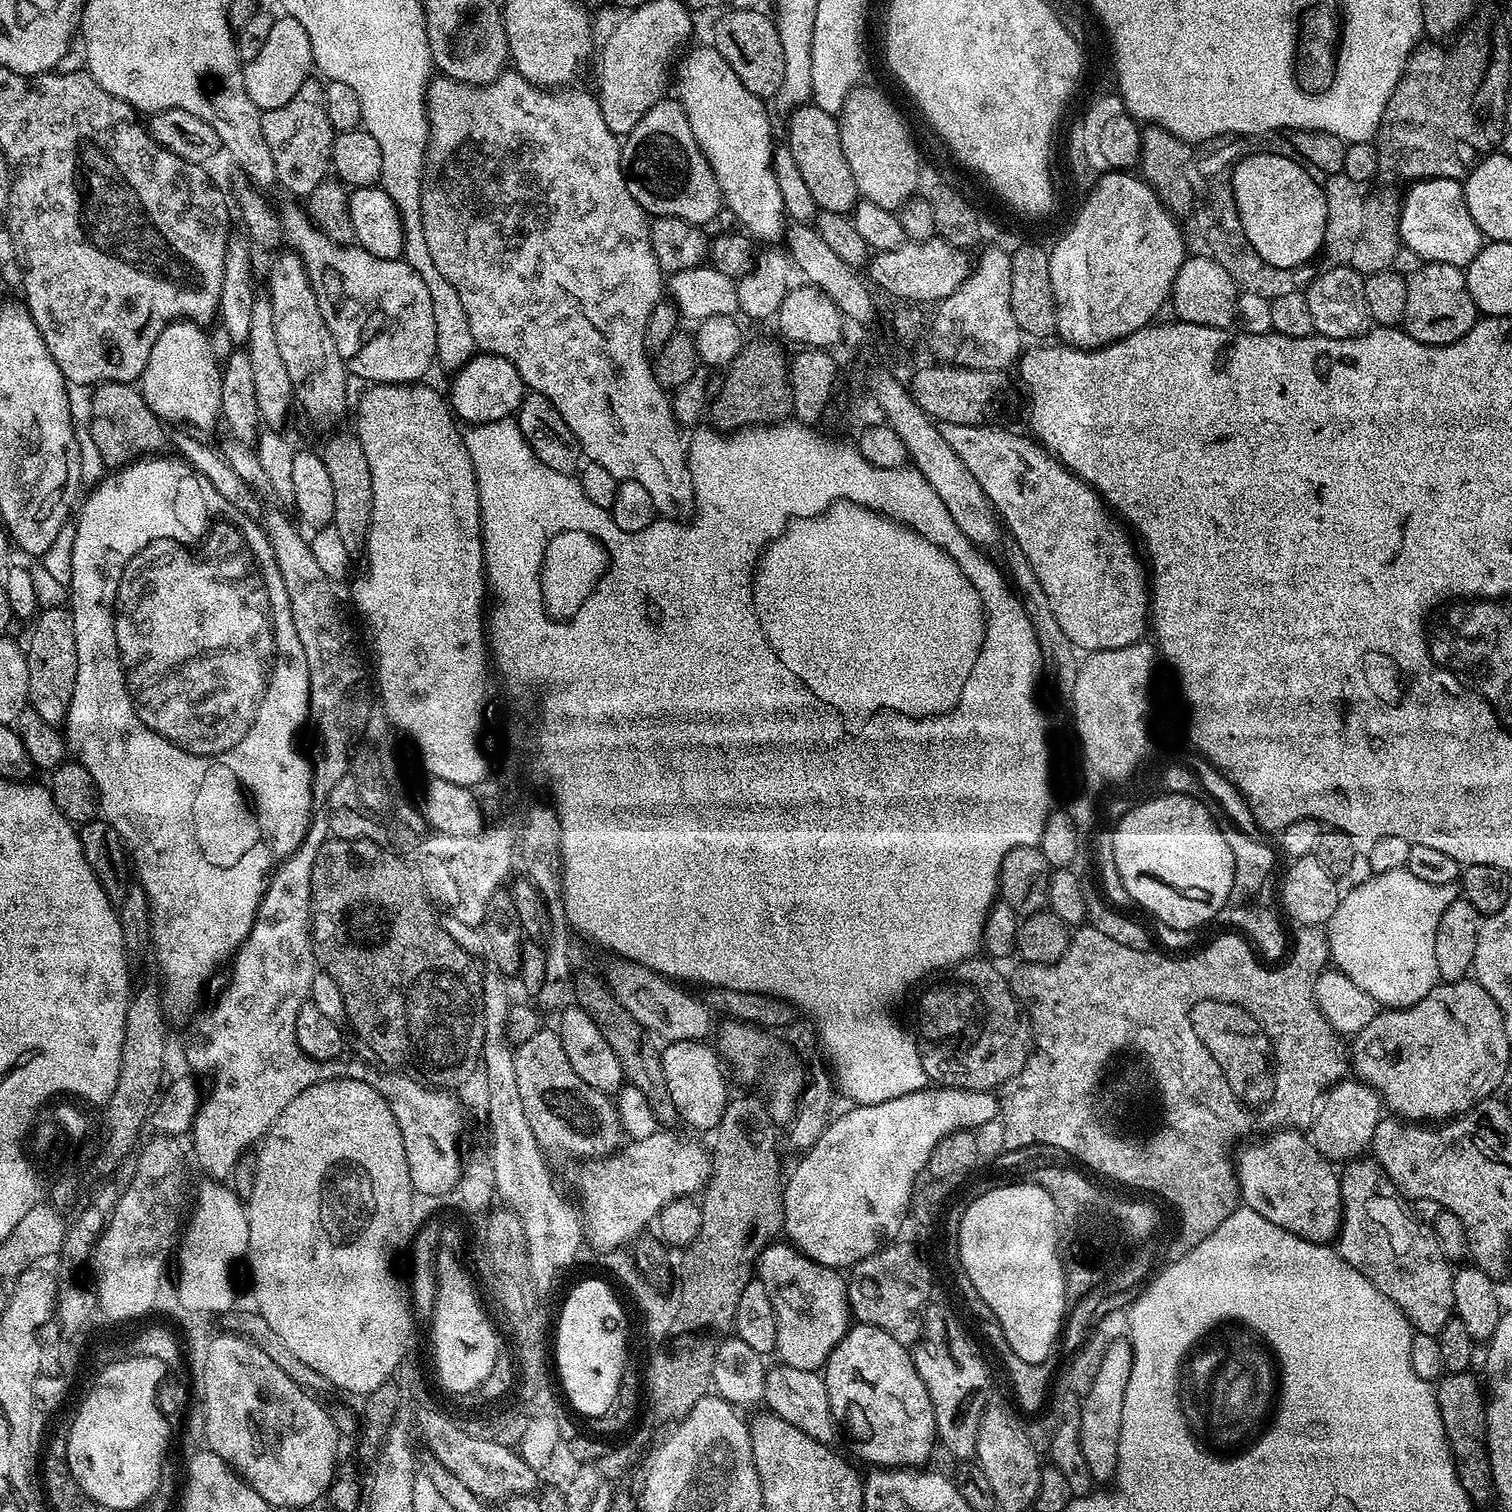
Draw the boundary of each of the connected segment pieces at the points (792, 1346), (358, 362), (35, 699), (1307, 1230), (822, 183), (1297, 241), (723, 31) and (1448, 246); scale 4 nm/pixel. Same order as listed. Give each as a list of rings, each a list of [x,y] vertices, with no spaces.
[[[772,1242],[760,1255],[758,1279],[766,1286],[774,1302],[778,1338],[775,1355],[801,1372],[823,1369],[828,1356],[850,1327],[848,1286],[837,1269],[814,1262],[787,1242]]]
[[[292,208],[284,216],[284,236],[288,239],[288,244],[293,253],[300,257],[304,264],[304,269],[308,275],[310,286],[318,298],[318,310],[322,310],[322,318],[326,318],[326,326],[334,338],[334,346],[338,346],[338,354],[344,359],[344,367],[351,375],[357,376],[369,385],[374,384],[410,384],[420,382],[425,379],[428,367],[436,360],[436,327],[434,326],[434,306],[430,302],[430,290],[426,290],[426,282],[417,272],[405,264],[403,259],[383,260],[374,254],[370,254],[365,248],[359,246],[349,246],[347,244],[336,244],[329,240],[327,234],[321,228],[316,227],[308,218],[307,211]]]
[[[67,607],[48,608],[35,617],[32,637],[26,643],[28,657],[28,702],[46,722],[63,725],[74,682],[78,674],[78,646],[74,638],[72,614]]]
[[[1276,1130],[1253,1140],[1234,1160],[1241,1201],[1262,1214],[1266,1222],[1274,1222],[1298,1238],[1331,1245],[1340,1235],[1340,1213],[1344,1210],[1333,1161],[1318,1154],[1311,1139],[1300,1130]]]
[[[811,102],[799,105],[788,120],[788,140],[786,147],[794,154],[802,178],[814,194],[814,202],[821,212],[851,213],[858,203],[858,193],[854,186],[854,174],[846,166],[846,154],[842,154],[840,126],[833,113],[822,110]]]
[[[1264,152],[1245,155],[1231,176],[1237,212],[1250,246],[1270,266],[1296,270],[1319,248],[1325,247],[1327,210],[1321,181],[1316,181],[1298,161],[1288,156]]]
[[[760,8],[729,10],[716,24],[716,40],[714,47],[720,51],[722,58],[738,74],[742,86],[750,90],[750,94],[761,98],[775,97],[782,86],[784,59],[782,58],[782,42],[776,21]]]
[[[1417,180],[1405,194],[1400,204],[1400,239],[1403,247],[1414,250],[1426,262],[1433,264],[1449,264],[1455,268],[1467,269],[1470,262],[1480,253],[1486,241],[1480,235],[1474,218],[1470,218],[1470,210],[1466,210],[1464,185],[1459,180]]]

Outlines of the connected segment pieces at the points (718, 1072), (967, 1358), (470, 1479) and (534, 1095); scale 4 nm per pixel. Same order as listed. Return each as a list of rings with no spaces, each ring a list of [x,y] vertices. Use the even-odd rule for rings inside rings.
[[[703,1039],[674,1041],[663,1045],[660,1057],[662,1074],[666,1074],[666,1090],[670,1090],[677,1117],[700,1132],[711,1133],[717,1129],[730,1099],[728,1080],[724,1077],[726,1068],[719,1051]]]
[[[932,1302],[924,1310],[924,1330],[911,1349],[918,1378],[922,1378],[926,1394],[930,1394],[930,1402],[934,1406],[939,1443],[956,1462],[968,1462],[975,1457],[980,1420],[990,1400],[984,1395],[984,1369],[972,1356],[976,1344],[973,1337],[969,1336],[964,1333],[959,1318],[950,1309]]]
[[[432,1412],[429,1416],[421,1415],[418,1420],[418,1432],[424,1435],[428,1448],[432,1451],[431,1459],[442,1465],[458,1482],[466,1482],[469,1490],[485,1502],[500,1500],[507,1502],[511,1496],[526,1496],[537,1491],[536,1478],[538,1472],[526,1464],[519,1451],[508,1444],[483,1441],[482,1438],[461,1435],[457,1421],[450,1415]],[[536,1488],[536,1489],[535,1489]]]
[[[555,1031],[535,1032],[529,1040],[523,1041],[515,1049],[514,1055],[518,1098],[522,1098],[522,1110],[526,1114],[526,1122],[530,1122],[530,1130],[536,1143],[545,1153],[580,1156],[576,1158],[599,1158],[611,1156],[621,1147],[622,1129],[613,1097],[594,1090],[594,1086],[586,1086],[586,1082],[582,1082],[582,1078],[574,1074],[574,1066],[570,1066],[570,1058],[566,1058],[566,1050],[562,1050],[562,1042]]]

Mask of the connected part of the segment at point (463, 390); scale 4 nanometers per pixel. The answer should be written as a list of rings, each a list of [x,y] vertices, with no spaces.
[[[477,354],[455,369],[450,407],[465,425],[485,424],[515,417],[526,395],[524,380],[510,361],[501,356]]]

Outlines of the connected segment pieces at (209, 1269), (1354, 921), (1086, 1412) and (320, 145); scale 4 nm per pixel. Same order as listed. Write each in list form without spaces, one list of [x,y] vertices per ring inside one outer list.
[[[208,1182],[204,1192],[197,1194],[196,1209],[193,1212],[191,1209],[178,1240],[178,1263],[184,1268],[184,1272],[180,1272],[180,1300],[184,1300],[188,1308],[204,1308],[208,1314],[233,1311],[236,1284],[232,1281],[232,1271],[236,1268],[236,1260],[245,1259],[250,1238],[245,1201],[241,1197],[239,1200],[226,1185]]]
[[[1399,868],[1398,870],[1390,870],[1389,872],[1378,872],[1367,877],[1369,880],[1361,882],[1357,888],[1352,888],[1349,892],[1345,891],[1340,897],[1340,904],[1334,910],[1334,914],[1326,925],[1326,935],[1328,938],[1328,955],[1331,963],[1335,965],[1339,971],[1346,974],[1346,978],[1350,978],[1350,982],[1354,982],[1354,986],[1362,986],[1362,990],[1366,990],[1366,994],[1370,994],[1370,998],[1376,1000],[1377,1005],[1389,1008],[1409,1008],[1412,1004],[1416,1004],[1422,998],[1426,998],[1426,994],[1430,994],[1430,990],[1440,980],[1438,961],[1434,956],[1434,940],[1437,933],[1438,922],[1441,921],[1442,914],[1446,911],[1446,906],[1461,895],[1461,885],[1455,884],[1435,884],[1434,882],[1426,882],[1423,878],[1417,878],[1414,874],[1410,874],[1407,868]]]
[[[1124,1338],[1113,1339],[1106,1354],[1102,1354],[1102,1367],[1094,1377],[1094,1386],[1090,1386],[1090,1394],[1086,1394],[1080,1400],[1082,1458],[1086,1458],[1086,1466],[1092,1479],[1100,1486],[1107,1485],[1116,1478],[1118,1446],[1122,1434],[1122,1402],[1126,1399],[1126,1382],[1130,1382],[1131,1369],[1132,1345]]]
[[[298,90],[298,94],[290,98],[290,102],[294,102],[290,103],[290,108],[276,108],[282,112],[282,122],[274,124],[274,130],[278,134],[278,154],[270,154],[270,158],[274,158],[279,187],[284,187],[286,191],[293,192],[300,198],[307,198],[329,175],[334,133],[326,114],[324,94],[302,96],[302,90]]]

